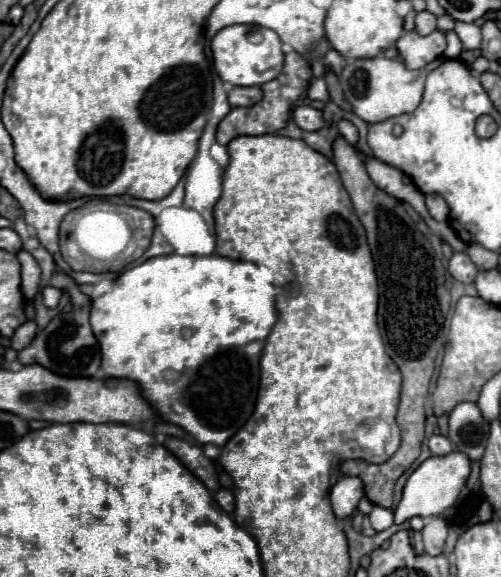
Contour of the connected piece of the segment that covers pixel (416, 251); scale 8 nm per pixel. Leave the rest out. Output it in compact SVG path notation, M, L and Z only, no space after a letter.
M339 136L333 144L333 162L341 174L343 186L351 196L353 210L367 232L367 242L375 260L375 272L379 280L379 328L387 348L387 354L399 366L403 376L401 402L397 410L397 424L401 426L403 442L401 448L383 464L369 464L365 460L345 460L341 462L341 472L345 476L359 476L365 484L367 498L383 508L393 506L393 490L397 478L417 460L421 452L421 442L425 438L425 398L429 392L429 382L435 372L435 356L441 348L439 332L445 322L445 312L439 300L439 278L443 266L435 256L429 240L415 228L415 222L407 216L399 200L379 190L353 146Z

